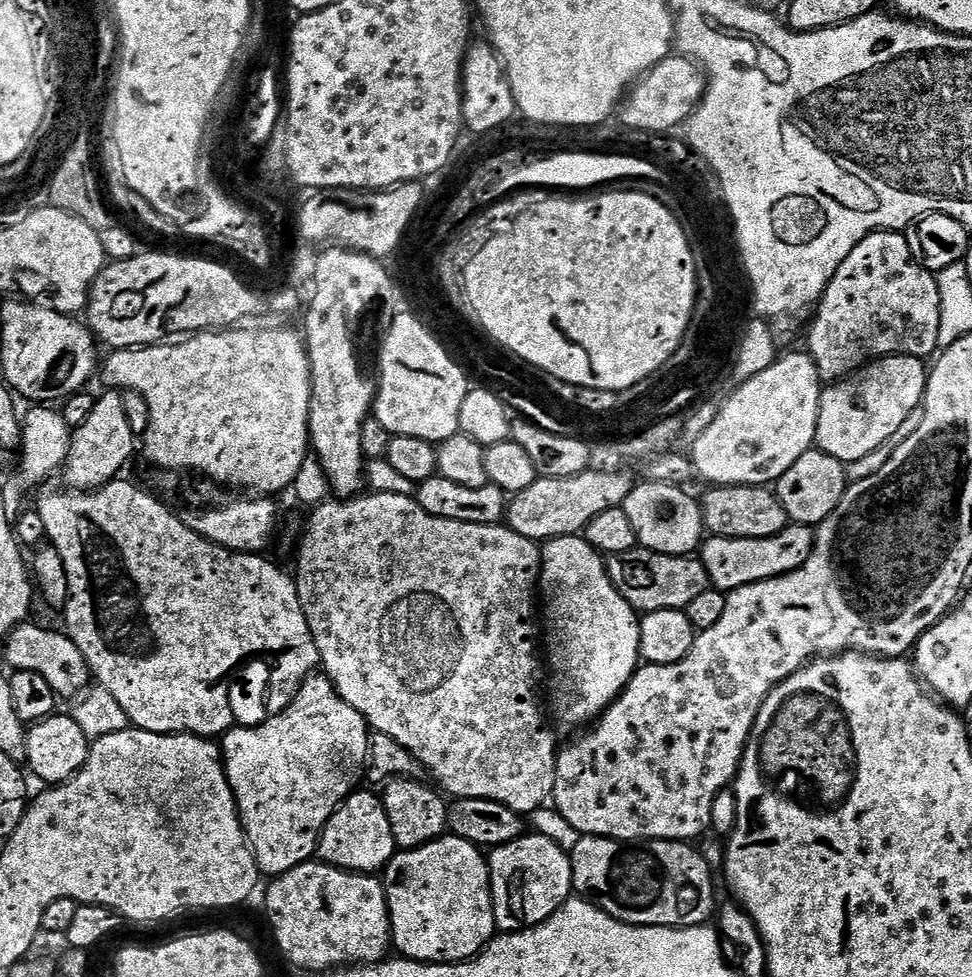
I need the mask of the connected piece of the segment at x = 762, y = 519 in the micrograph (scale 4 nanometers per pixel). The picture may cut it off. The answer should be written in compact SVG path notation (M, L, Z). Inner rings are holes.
M730 484L712 486L702 496L705 527L712 536L721 536L727 540L738 538L770 538L782 534L790 523L782 502L771 487L758 484Z

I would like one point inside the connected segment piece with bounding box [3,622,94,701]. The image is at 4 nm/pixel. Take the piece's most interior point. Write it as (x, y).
(29, 648)

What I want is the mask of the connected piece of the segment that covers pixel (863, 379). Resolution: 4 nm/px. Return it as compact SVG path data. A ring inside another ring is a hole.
M897 356L894 363L888 358L874 360L855 373L854 378L825 387L816 431L819 451L851 462L885 447L888 439L911 418L912 411L923 405L929 374L924 364L919 356ZM892 364L896 364L896 368Z

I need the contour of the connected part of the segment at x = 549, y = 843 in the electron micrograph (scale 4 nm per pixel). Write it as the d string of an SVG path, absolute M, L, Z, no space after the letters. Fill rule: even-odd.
M525 834L508 844L495 845L487 853L486 859L488 876L492 879L492 905L496 915L496 927L501 933L520 932L523 928L533 928L546 922L546 918L554 915L573 895L572 856L550 838L539 834Z

